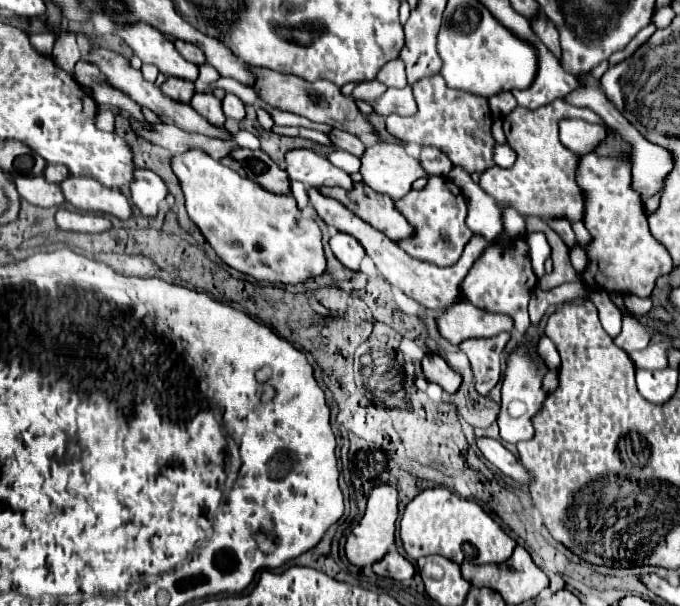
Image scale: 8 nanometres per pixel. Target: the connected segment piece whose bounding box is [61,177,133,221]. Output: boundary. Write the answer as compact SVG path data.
M67 177L61 187L65 199L81 211L109 213L121 221L127 221L133 215L133 209L121 191L109 189L91 177Z

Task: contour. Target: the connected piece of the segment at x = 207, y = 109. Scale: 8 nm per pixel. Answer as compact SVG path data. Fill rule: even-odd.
M195 93L195 97L191 99L191 107L203 115L211 125L223 127L225 125L225 115L221 109L221 101L211 95L211 93Z

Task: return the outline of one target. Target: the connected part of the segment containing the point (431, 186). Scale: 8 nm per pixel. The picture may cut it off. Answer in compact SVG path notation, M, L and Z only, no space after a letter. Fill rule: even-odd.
M429 177L427 185L421 191L411 191L403 199L395 201L399 213L413 225L413 235L401 239L397 245L407 251L411 257L447 267L457 263L465 245L471 239L471 229L465 225L467 203L463 191L447 177Z

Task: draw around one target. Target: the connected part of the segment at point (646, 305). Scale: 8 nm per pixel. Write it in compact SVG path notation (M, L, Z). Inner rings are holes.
M636 295L627 296L625 299L625 306L631 313L645 314L653 306L650 298L639 298Z

